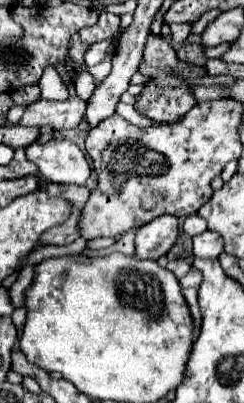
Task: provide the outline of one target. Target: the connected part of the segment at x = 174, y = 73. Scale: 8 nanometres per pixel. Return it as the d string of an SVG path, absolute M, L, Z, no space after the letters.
M154 34L148 36L146 50L144 50L144 56L142 56L142 62L140 62L140 72L144 76L150 76L152 80L144 86L144 92L136 98L138 106L134 106L134 108L142 116L156 120L156 122L178 122L190 110L190 106L196 104L194 96L190 92L190 84L184 82L184 78L206 76L204 68L180 62L174 48L170 46L170 42L164 40L162 36L154 36Z

